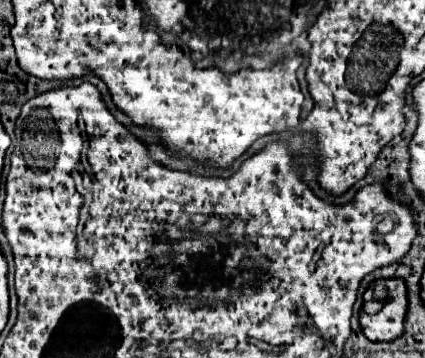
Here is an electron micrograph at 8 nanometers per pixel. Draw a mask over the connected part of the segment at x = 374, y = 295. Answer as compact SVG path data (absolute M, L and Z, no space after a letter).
M402 278L376 280L364 292L364 300L382 302L382 310L374 316L360 312L362 332L374 342L390 342L402 336L406 312L408 312L408 292Z

